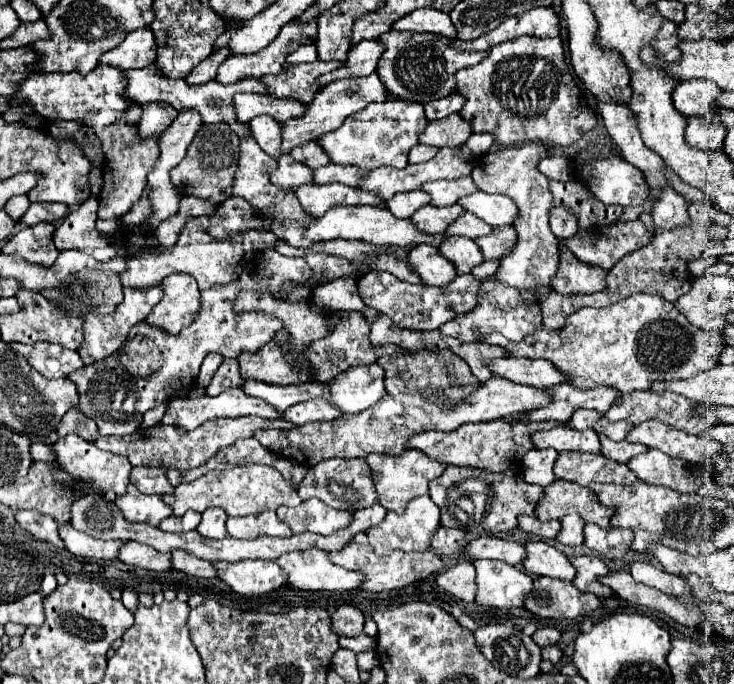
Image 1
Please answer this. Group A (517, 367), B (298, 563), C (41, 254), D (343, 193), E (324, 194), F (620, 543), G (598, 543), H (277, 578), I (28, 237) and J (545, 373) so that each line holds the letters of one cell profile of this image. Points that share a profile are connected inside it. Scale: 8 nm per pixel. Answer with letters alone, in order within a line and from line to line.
A J
B
C I
D E
F G
H

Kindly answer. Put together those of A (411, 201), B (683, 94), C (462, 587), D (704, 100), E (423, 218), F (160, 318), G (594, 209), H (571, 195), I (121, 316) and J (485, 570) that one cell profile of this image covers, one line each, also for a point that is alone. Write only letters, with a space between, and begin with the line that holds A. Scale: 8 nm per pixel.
A
B D
C
E
F
G H
I
J

